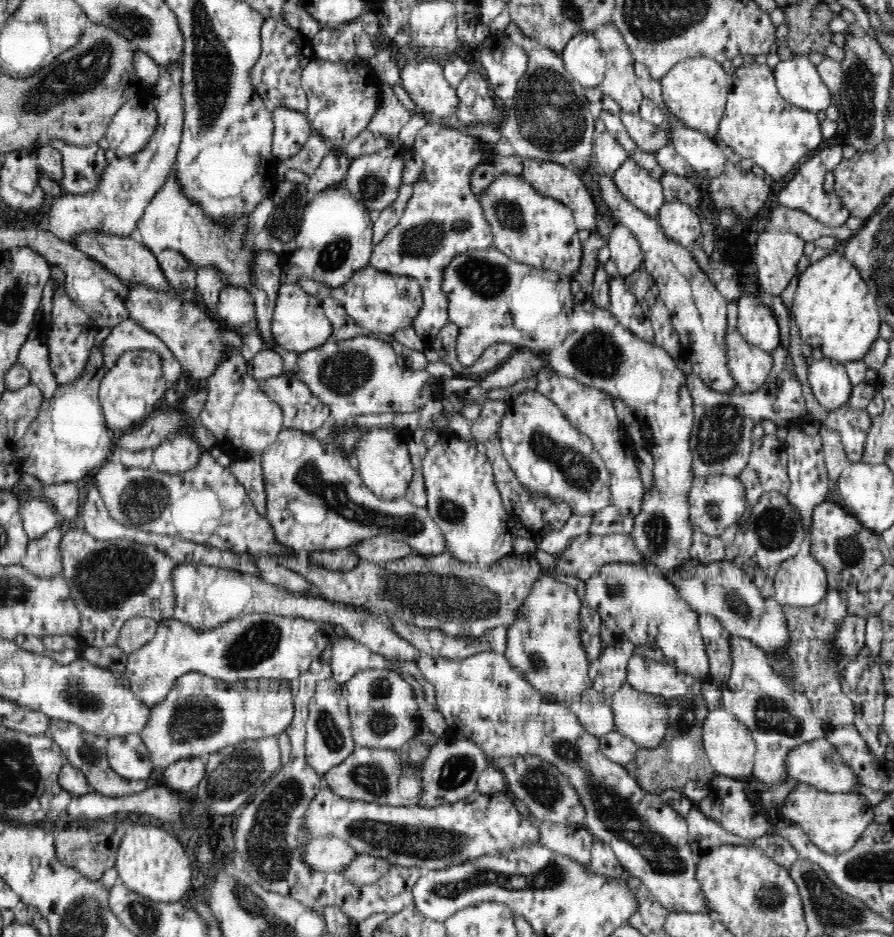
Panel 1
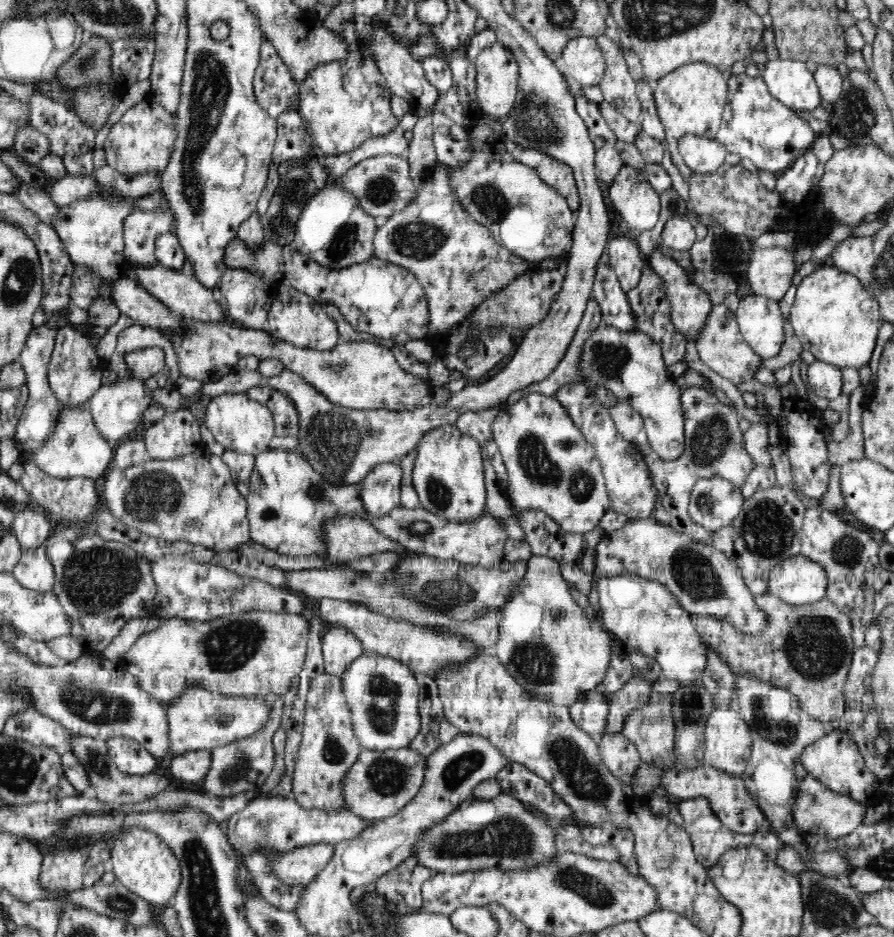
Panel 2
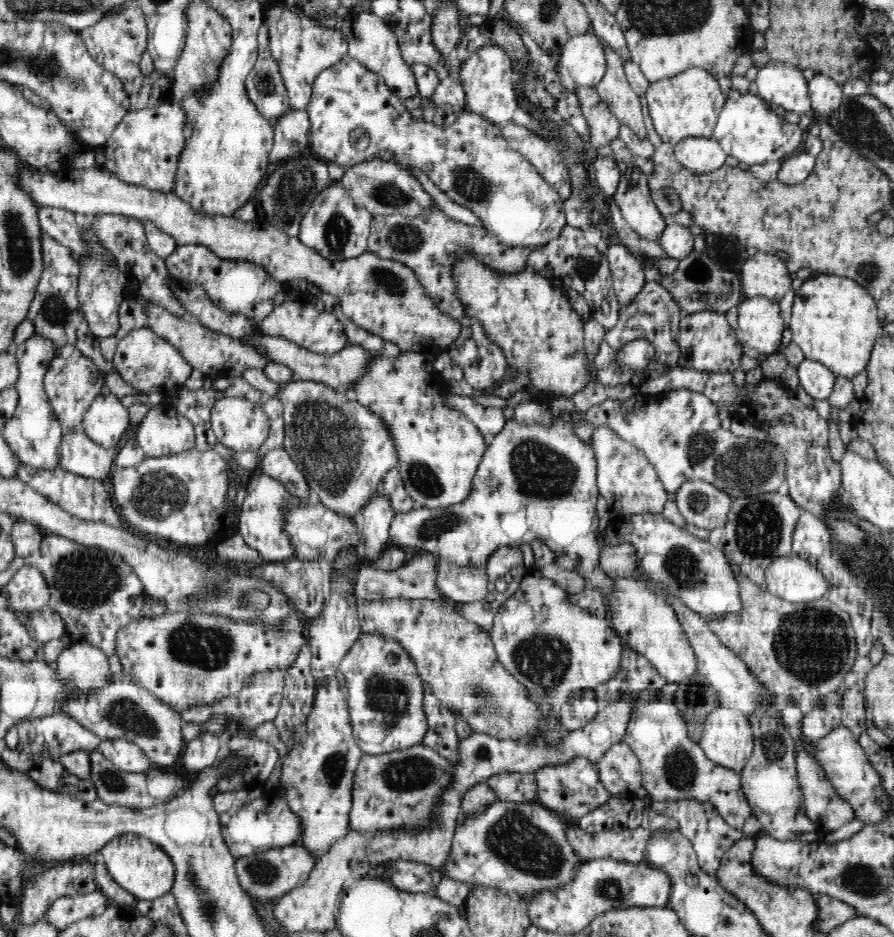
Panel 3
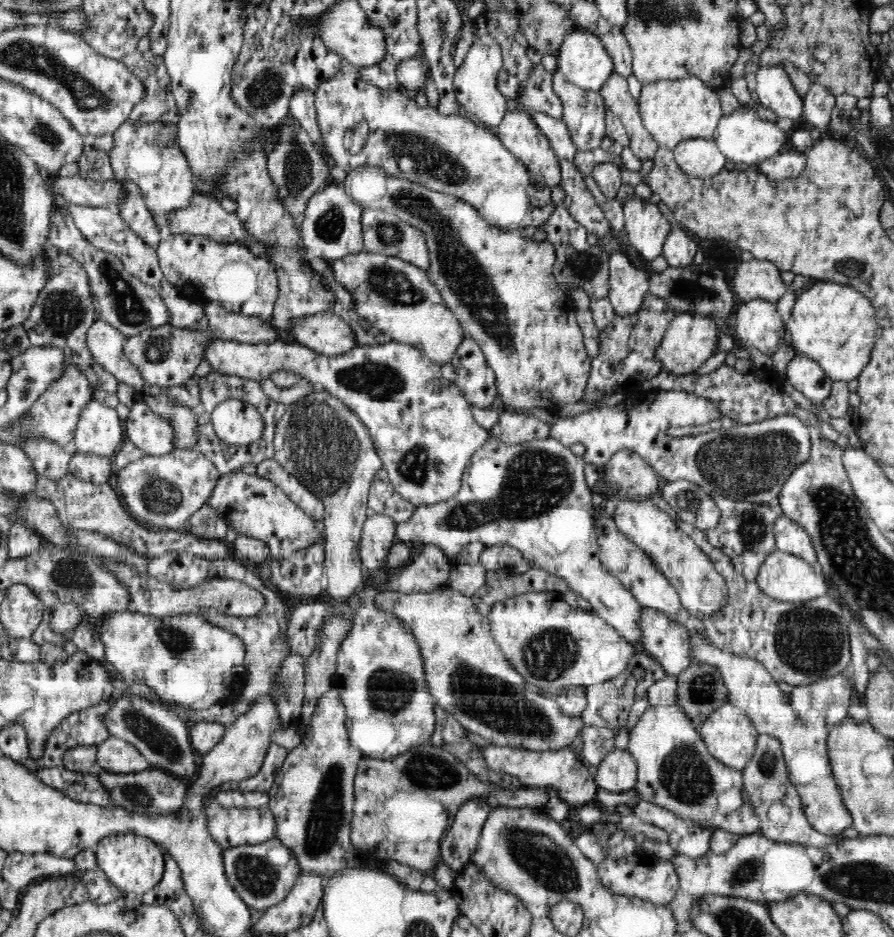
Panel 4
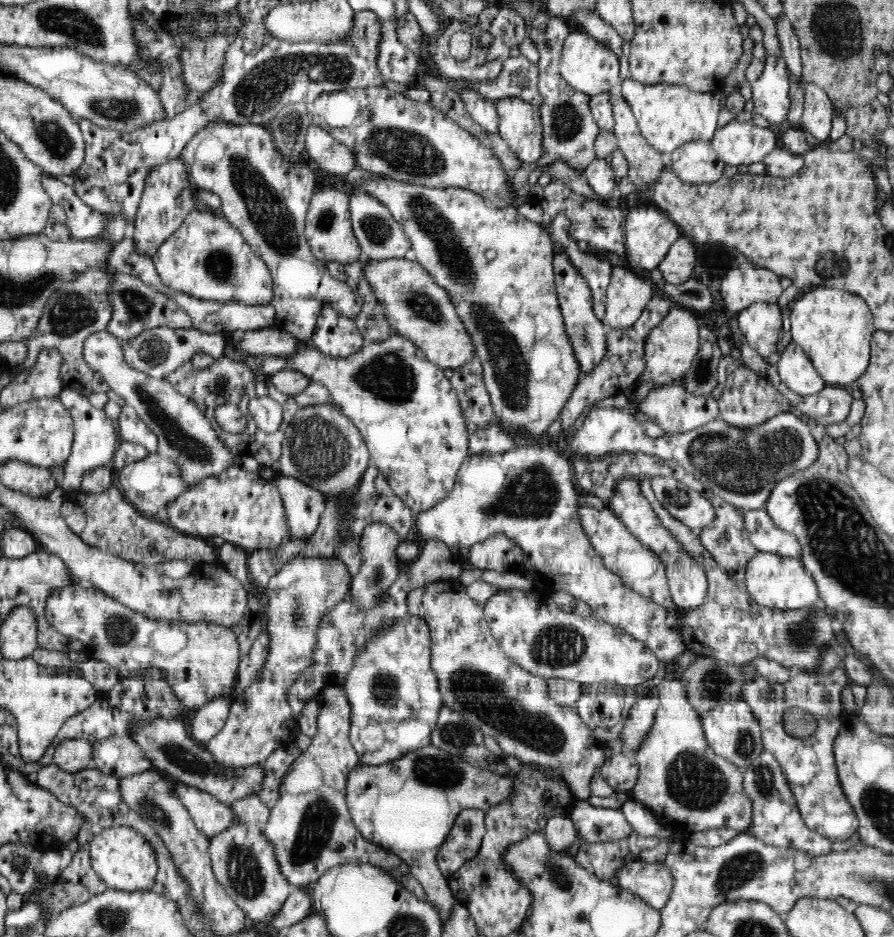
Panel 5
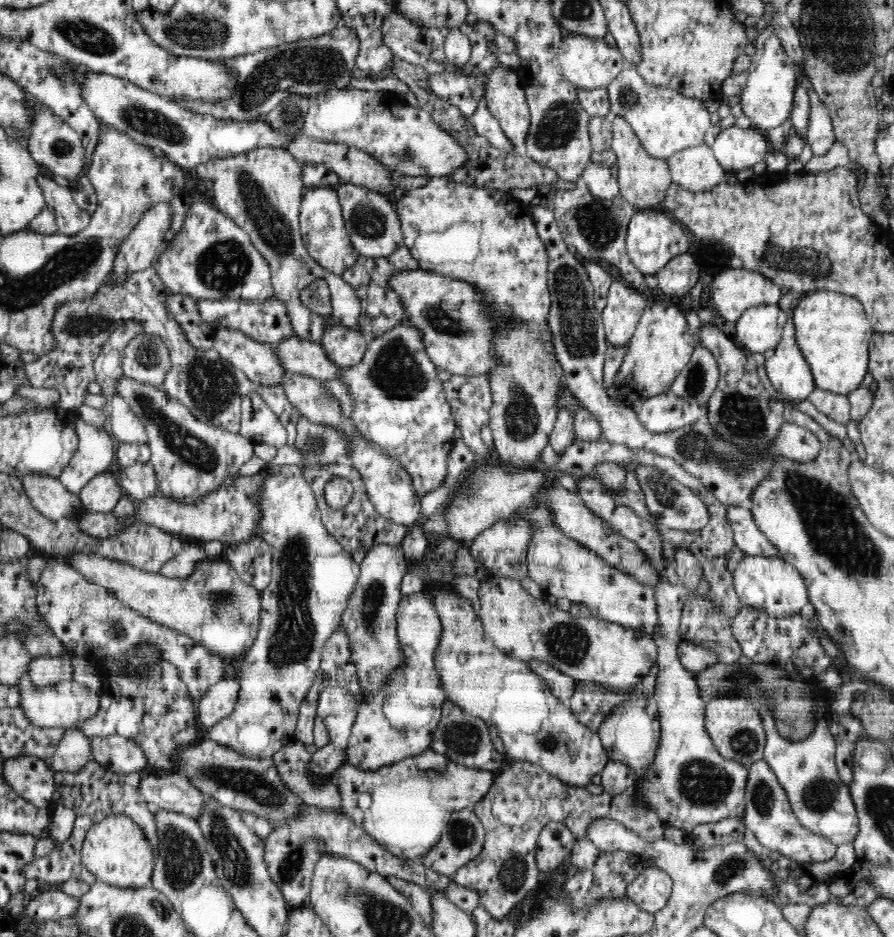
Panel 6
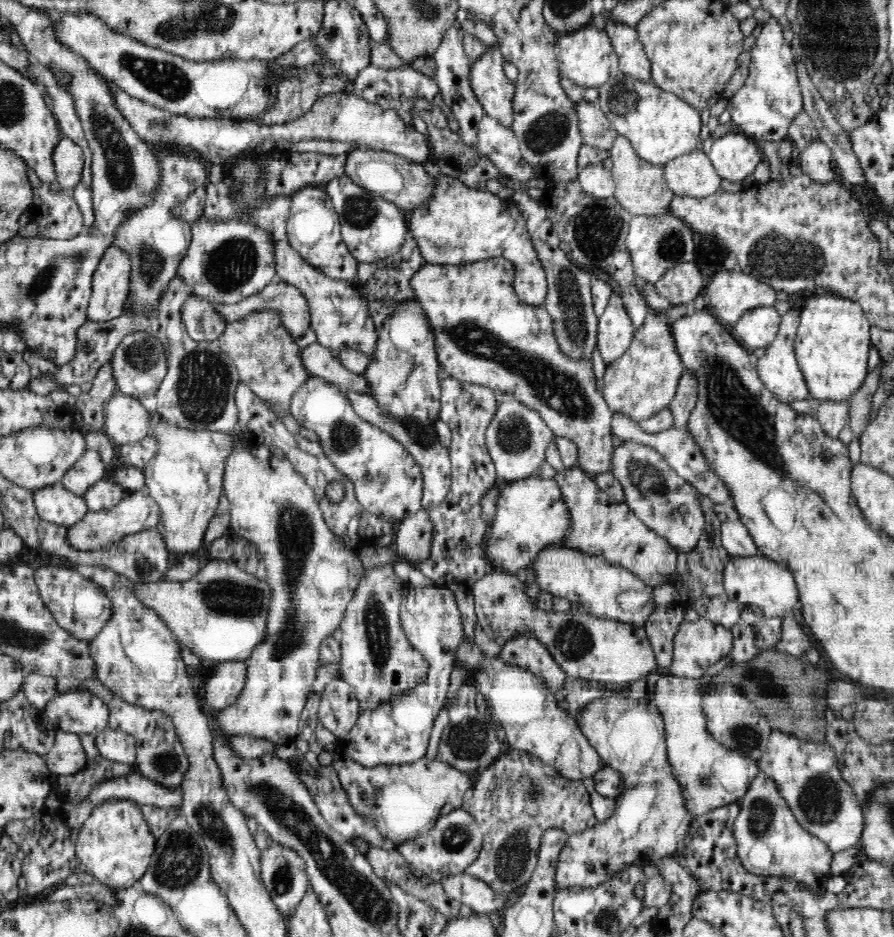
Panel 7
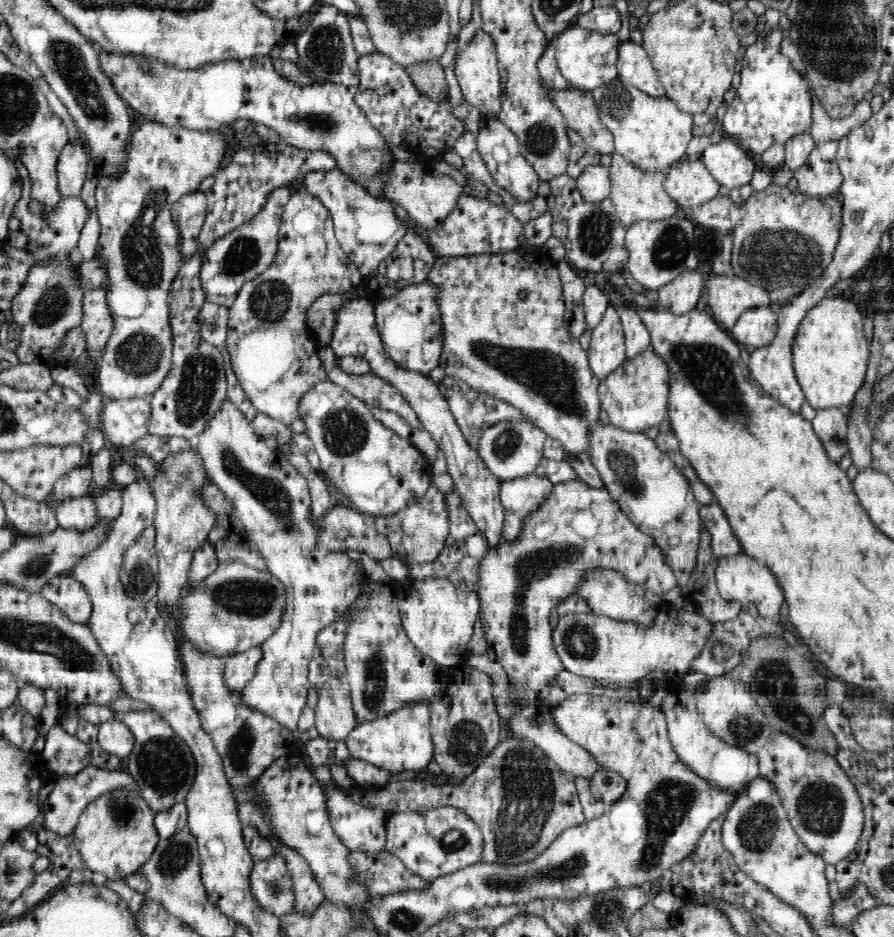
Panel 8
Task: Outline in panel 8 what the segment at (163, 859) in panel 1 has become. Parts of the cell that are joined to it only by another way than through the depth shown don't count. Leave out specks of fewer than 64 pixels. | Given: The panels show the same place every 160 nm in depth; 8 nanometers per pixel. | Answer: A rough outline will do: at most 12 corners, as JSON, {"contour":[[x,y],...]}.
{"contour":[[132,789],[96,798],[74,844],[86,868],[124,881],[159,843]]}

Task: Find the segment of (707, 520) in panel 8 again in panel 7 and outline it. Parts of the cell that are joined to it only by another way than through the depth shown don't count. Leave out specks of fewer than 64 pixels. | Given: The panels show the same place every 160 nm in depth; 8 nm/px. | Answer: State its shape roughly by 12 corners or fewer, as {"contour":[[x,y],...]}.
{"contour":[[734,501],[715,503],[730,555],[760,554]]}

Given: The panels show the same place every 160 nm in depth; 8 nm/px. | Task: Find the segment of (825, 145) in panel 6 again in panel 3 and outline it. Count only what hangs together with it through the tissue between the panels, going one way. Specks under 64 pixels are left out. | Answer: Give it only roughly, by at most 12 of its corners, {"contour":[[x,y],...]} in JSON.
{"contour":[[830,75],[808,83],[811,111],[818,120],[835,115],[842,86]]}

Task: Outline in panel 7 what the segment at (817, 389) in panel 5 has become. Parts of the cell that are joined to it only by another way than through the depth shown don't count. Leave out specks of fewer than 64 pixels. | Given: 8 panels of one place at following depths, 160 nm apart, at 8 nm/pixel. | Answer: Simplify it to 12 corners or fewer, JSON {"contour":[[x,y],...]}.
{"contour":[[799,312],[784,314],[757,373],[782,403],[808,398],[795,344]]}

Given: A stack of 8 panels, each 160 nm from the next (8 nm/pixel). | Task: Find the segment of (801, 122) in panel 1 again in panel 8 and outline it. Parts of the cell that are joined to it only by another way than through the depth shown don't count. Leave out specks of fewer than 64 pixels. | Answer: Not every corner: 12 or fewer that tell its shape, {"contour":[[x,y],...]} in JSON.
{"contour":[[729,136],[700,160],[729,189],[751,184],[751,155]]}

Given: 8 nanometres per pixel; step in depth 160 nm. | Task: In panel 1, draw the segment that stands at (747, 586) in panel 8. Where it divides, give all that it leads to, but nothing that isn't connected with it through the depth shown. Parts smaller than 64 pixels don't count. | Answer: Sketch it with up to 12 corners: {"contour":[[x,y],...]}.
{"contour":[[809,544],[775,572],[781,606],[810,607],[827,593]]}

